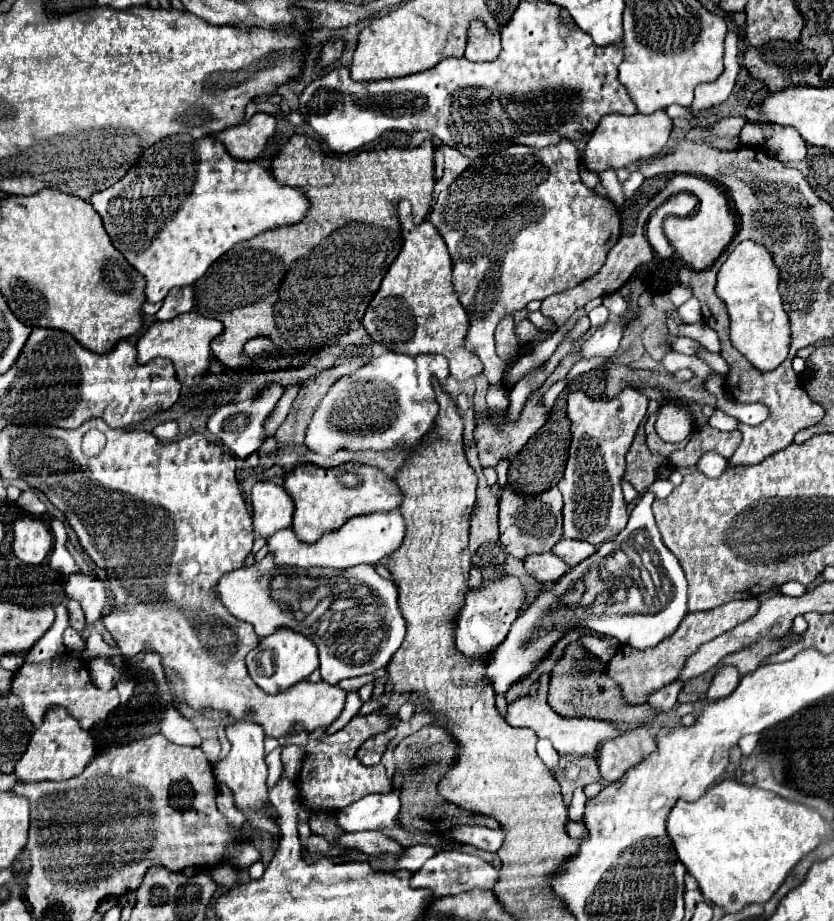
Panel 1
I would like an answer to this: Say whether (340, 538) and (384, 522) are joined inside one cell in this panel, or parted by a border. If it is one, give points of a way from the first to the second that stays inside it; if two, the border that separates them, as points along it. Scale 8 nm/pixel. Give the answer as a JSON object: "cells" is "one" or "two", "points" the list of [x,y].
{"cells":"one","points":[[362,531]]}

